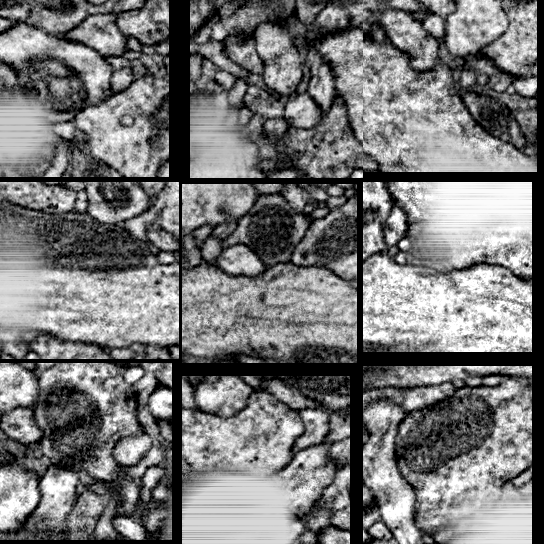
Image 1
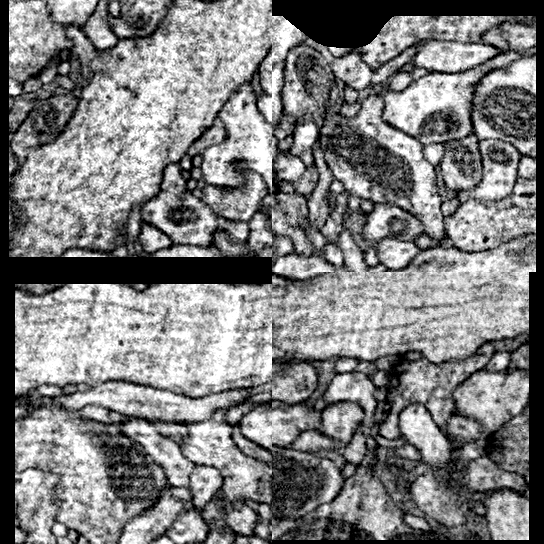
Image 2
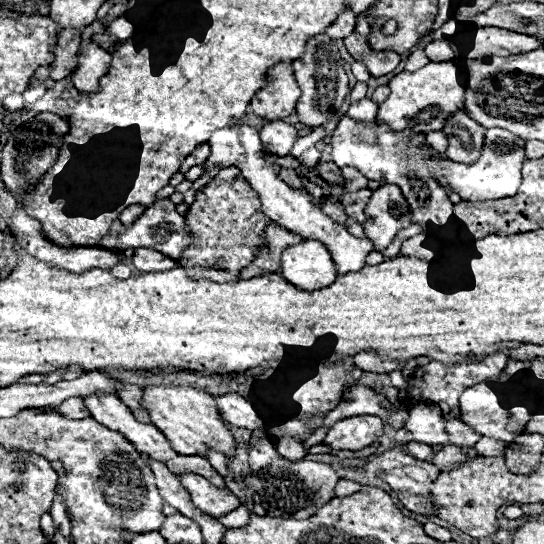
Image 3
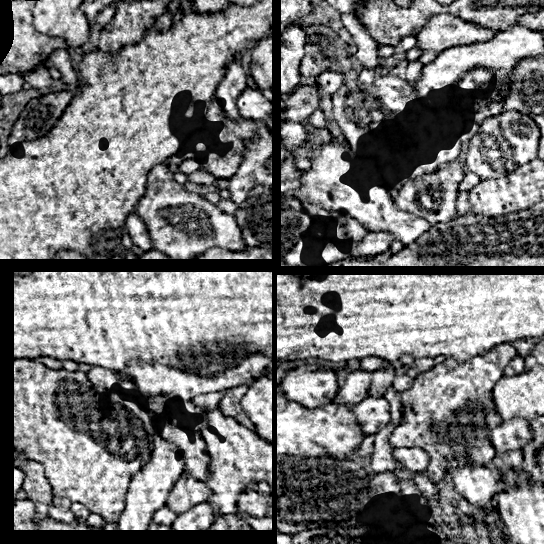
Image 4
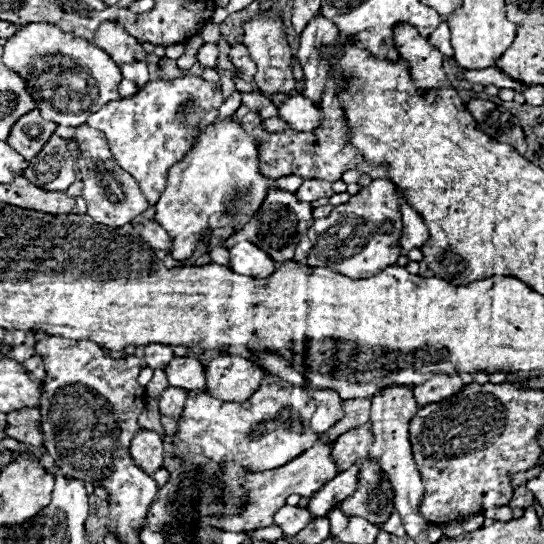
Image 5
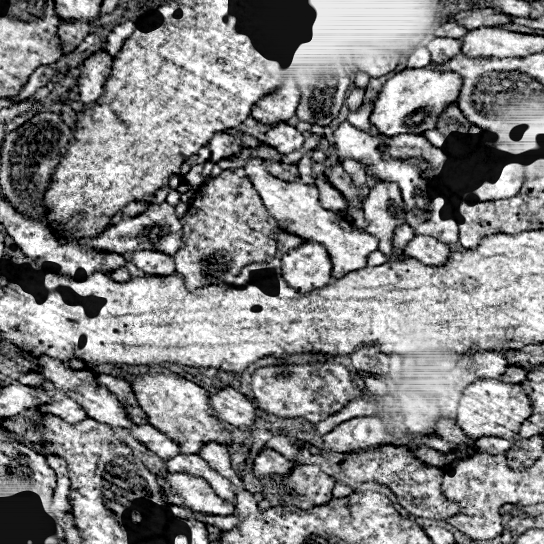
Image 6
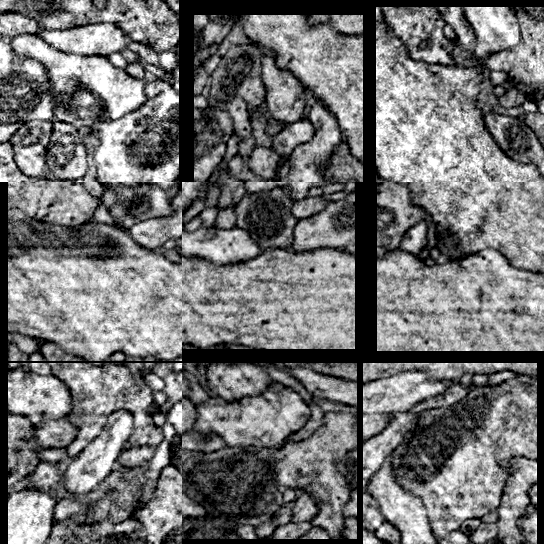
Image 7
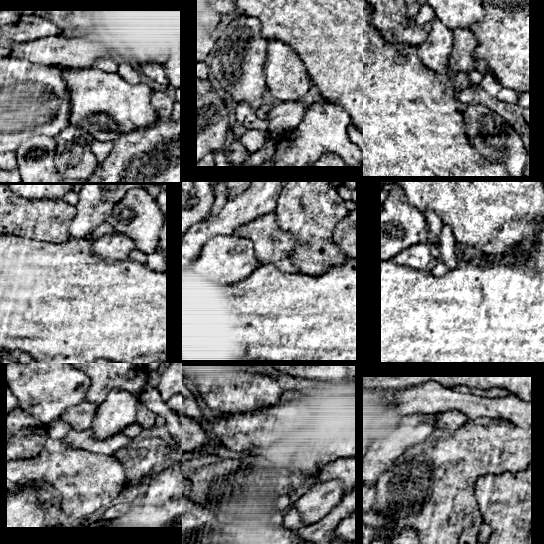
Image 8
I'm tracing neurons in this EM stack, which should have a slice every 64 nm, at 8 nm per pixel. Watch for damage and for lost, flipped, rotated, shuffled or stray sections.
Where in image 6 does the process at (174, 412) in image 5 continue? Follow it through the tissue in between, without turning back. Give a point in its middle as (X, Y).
(354, 434)

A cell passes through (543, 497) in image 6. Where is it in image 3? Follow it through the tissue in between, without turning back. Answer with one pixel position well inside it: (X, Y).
(468, 497)

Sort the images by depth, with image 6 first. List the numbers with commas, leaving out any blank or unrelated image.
6, 3, 8, 2, 7, 4, 1, 5

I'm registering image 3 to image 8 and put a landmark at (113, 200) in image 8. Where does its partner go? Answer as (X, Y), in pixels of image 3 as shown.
(414, 197)

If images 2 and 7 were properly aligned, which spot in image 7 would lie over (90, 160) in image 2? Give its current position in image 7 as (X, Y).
(474, 181)

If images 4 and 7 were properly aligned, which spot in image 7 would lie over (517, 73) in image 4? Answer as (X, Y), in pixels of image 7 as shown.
(33, 79)

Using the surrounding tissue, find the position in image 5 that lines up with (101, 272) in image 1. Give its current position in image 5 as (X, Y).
(104, 276)

